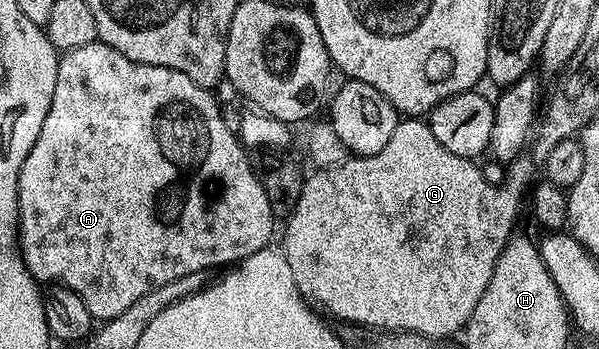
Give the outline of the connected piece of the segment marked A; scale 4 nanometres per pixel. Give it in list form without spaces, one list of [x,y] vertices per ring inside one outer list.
[[[102,43],[69,49],[60,56],[57,87],[53,87],[53,103],[49,103],[49,115],[45,115],[45,123],[41,123],[41,135],[37,135],[37,143],[33,143],[33,151],[29,151],[29,159],[21,163],[19,172],[17,245],[19,241],[23,248],[22,264],[27,266],[36,281],[51,281],[47,283],[54,283],[81,295],[92,318],[104,323],[121,315],[137,299],[165,283],[172,283],[175,279],[194,272],[207,273],[218,265],[234,266],[272,244],[271,232],[275,229],[276,214],[271,212],[271,204],[261,187],[259,176],[251,167],[248,150],[239,140],[236,130],[232,126],[230,129],[226,119],[219,114],[215,95],[212,90],[202,89],[197,83],[193,83],[193,79],[189,79],[189,75],[181,71],[125,59],[121,51]]]

